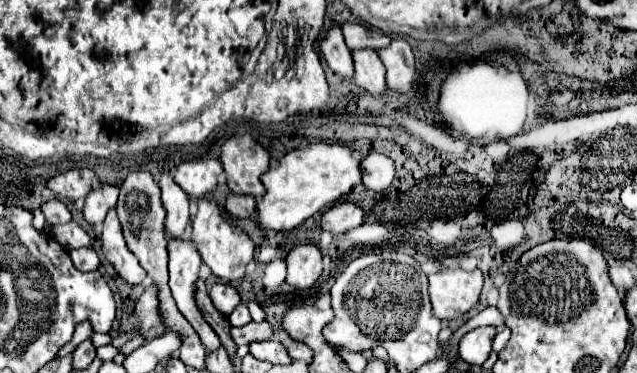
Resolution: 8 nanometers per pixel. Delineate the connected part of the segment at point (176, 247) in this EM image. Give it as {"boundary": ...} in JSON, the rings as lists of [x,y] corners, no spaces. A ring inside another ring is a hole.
{"boundary":[[[171,238],[167,250],[169,250],[169,288],[173,292],[177,308],[195,328],[203,346],[209,352],[215,352],[221,348],[221,340],[213,332],[213,328],[205,322],[205,318],[201,318],[201,312],[197,310],[193,300],[195,280],[199,278],[201,256],[195,250],[193,242],[183,238]]]}

